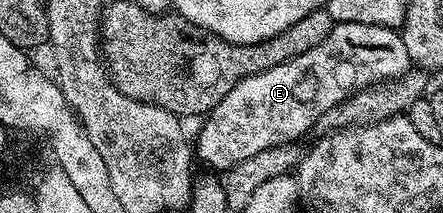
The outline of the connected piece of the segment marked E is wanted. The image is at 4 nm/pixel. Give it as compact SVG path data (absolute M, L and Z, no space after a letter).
M367 23L334 24L333 30L327 35L327 39L323 39L323 43L319 43L319 47L311 47L311 51L303 51L303 55L279 67L271 67L271 71L251 75L231 87L225 98L210 109L204 118L205 126L202 127L197 141L195 137L196 160L213 169L226 171L259 151L297 143L309 128L312 130L316 126L321 115L347 101L355 90L368 89L386 79L401 79L410 69L407 47L403 47L403 39L398 30Z

